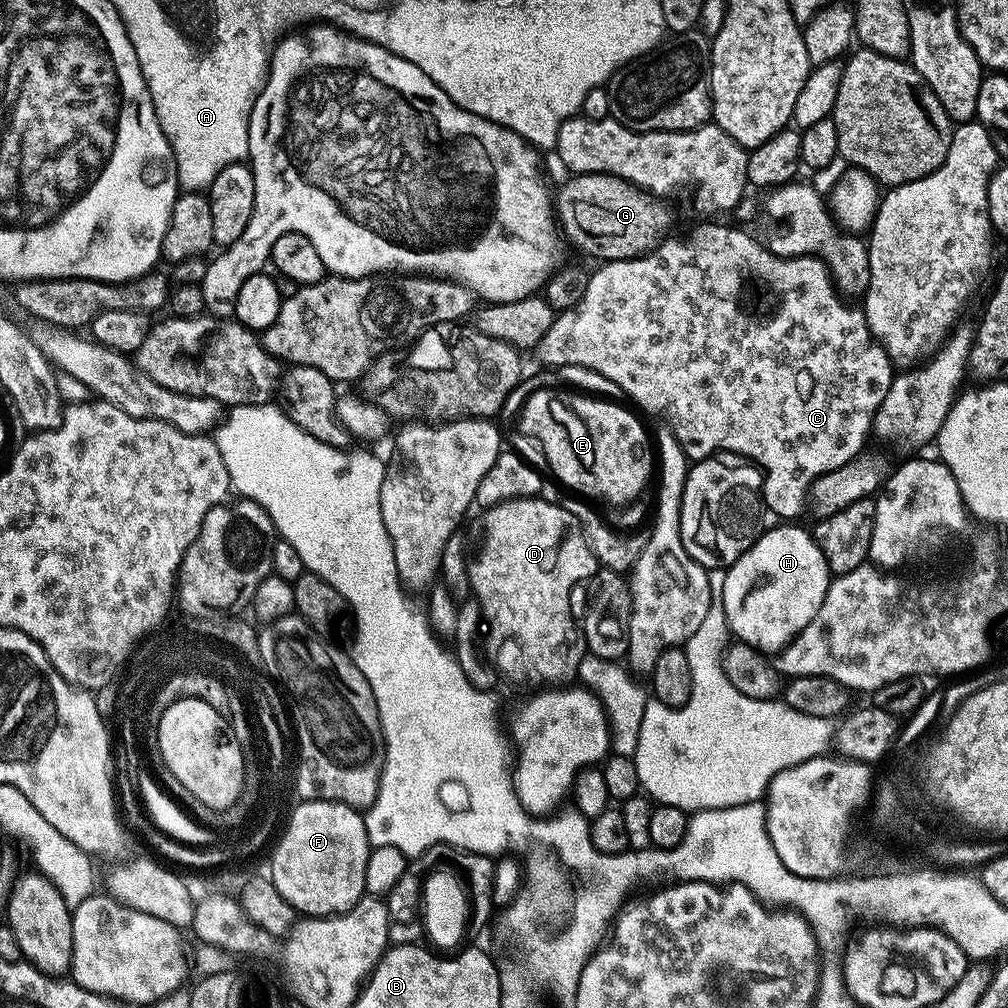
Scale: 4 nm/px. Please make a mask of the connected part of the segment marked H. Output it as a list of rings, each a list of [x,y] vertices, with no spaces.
[[[780,526],[768,533],[757,535],[756,540],[724,572],[722,594],[718,597],[724,604],[728,619],[728,631],[737,641],[749,644],[765,654],[779,654],[788,647],[791,640],[810,623],[814,614],[826,598],[830,573],[822,550],[818,550],[811,531],[803,532],[796,526]]]

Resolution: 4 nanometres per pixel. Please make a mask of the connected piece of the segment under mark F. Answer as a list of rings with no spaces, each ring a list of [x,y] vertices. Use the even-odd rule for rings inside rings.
[[[306,800],[294,808],[285,834],[287,839],[281,844],[280,851],[270,856],[270,879],[278,894],[282,894],[282,898],[286,898],[286,902],[297,913],[308,918],[338,916],[342,912],[350,911],[360,901],[361,896],[365,895],[364,883],[370,875],[370,845],[363,815],[357,809],[345,804],[335,804],[333,800]]]

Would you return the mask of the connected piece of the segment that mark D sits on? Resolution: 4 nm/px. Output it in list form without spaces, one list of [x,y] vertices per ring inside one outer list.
[[[544,499],[507,500],[487,509],[483,513],[484,537],[480,549],[468,561],[471,595],[480,605],[480,615],[486,625],[488,659],[503,679],[505,676],[512,684],[529,684],[536,689],[577,679],[585,653],[572,652],[582,640],[577,617],[576,620],[572,617],[572,591],[583,580],[591,581],[598,571],[594,554],[574,514],[564,511],[559,503],[551,504]]]

